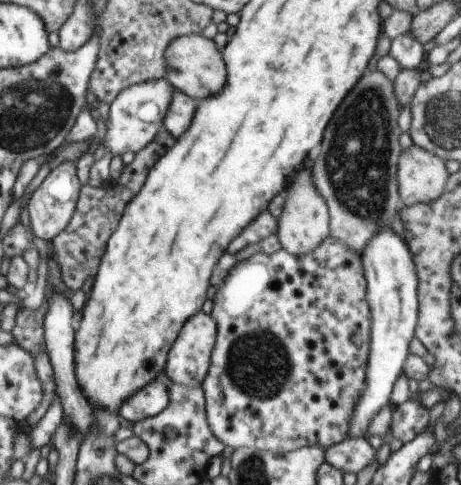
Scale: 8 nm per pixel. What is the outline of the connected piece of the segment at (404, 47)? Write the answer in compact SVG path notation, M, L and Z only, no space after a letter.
M410 30L391 41L389 55L398 61L401 70L408 71L421 69L426 60L422 43L418 43L418 39L410 35Z

